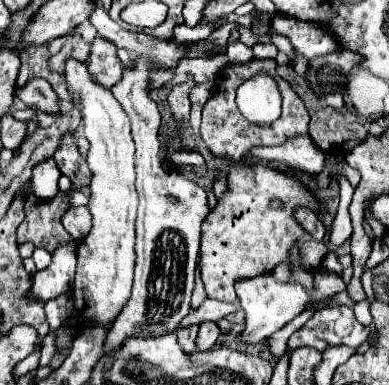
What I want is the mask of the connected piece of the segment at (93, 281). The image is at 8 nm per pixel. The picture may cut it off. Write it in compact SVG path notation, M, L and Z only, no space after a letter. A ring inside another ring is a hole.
M75 57L67 59L63 75L71 101L79 107L85 123L85 137L91 143L87 165L93 173L89 185L89 211L93 215L93 227L77 247L77 273L73 283L73 301L77 311L73 317L79 321L97 321L103 327L111 327L131 295L135 267L133 245L137 193L133 167L135 143L129 133L131 121L119 101L115 101L113 93L95 81L87 61L75 61Z

